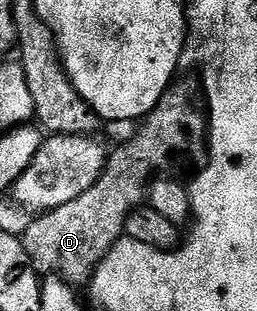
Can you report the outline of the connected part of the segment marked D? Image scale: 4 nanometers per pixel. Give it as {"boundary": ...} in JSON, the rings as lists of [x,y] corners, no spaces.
{"boundary":[[[177,79],[156,103],[155,110],[143,117],[139,125],[141,128],[133,134],[132,141],[121,148],[111,149],[98,182],[94,182],[94,186],[90,186],[86,194],[78,194],[74,202],[66,202],[66,206],[58,206],[52,212],[37,215],[29,223],[22,239],[26,254],[30,254],[32,265],[37,272],[51,274],[73,286],[87,285],[105,254],[124,236],[124,224],[128,221],[129,214],[145,203],[150,177],[153,174],[171,173],[168,171],[179,164],[199,165],[205,159],[208,150],[208,101],[204,95],[204,86],[199,79],[179,80]]]}

